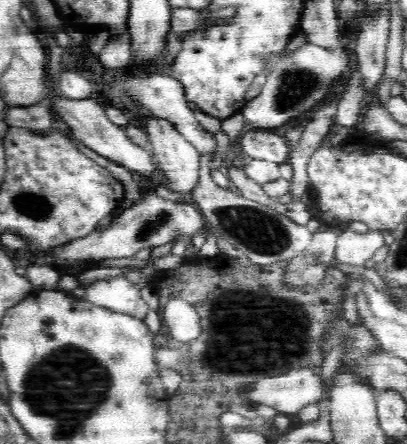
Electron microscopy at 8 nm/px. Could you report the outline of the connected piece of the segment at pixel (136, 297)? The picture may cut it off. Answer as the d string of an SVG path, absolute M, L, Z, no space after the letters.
M117 275L110 280L96 280L87 285L79 283L78 286L84 288L84 298L110 311L144 319L150 310L140 296L138 286L135 286L125 275Z

